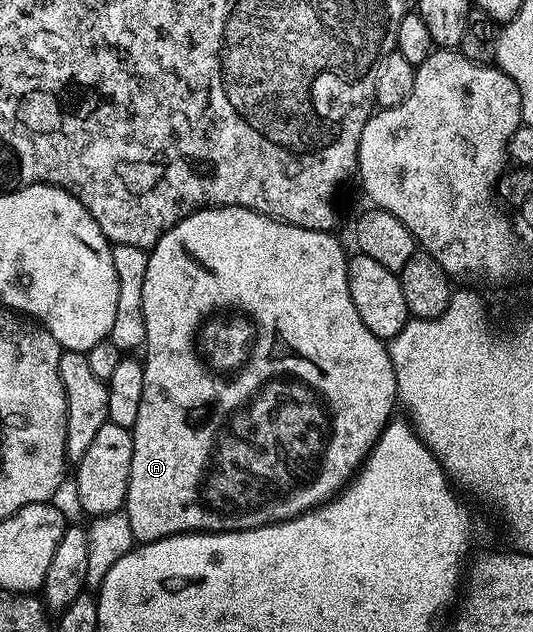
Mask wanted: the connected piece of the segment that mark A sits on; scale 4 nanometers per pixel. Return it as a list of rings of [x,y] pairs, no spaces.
[[[201,208],[198,212],[191,212],[184,219],[179,220],[168,232],[162,234],[160,241],[148,252],[148,265],[146,266],[146,282],[142,282],[142,314],[146,318],[146,338],[142,349],[142,402],[138,406],[138,422],[132,427],[132,441],[134,442],[134,458],[130,462],[130,482],[128,483],[128,497],[124,499],[123,511],[130,518],[130,530],[133,541],[140,544],[149,544],[167,536],[183,536],[189,532],[241,532],[254,530],[267,524],[281,524],[284,520],[293,520],[304,512],[311,512],[313,508],[333,499],[355,477],[358,469],[368,459],[372,447],[378,442],[384,428],[393,419],[398,408],[396,394],[396,379],[394,366],[388,353],[388,344],[370,334],[366,322],[362,322],[358,310],[354,310],[354,302],[350,298],[348,285],[348,256],[344,248],[335,240],[332,232],[319,232],[306,230],[302,226],[287,224],[276,220],[272,216],[263,216],[249,208]]]

